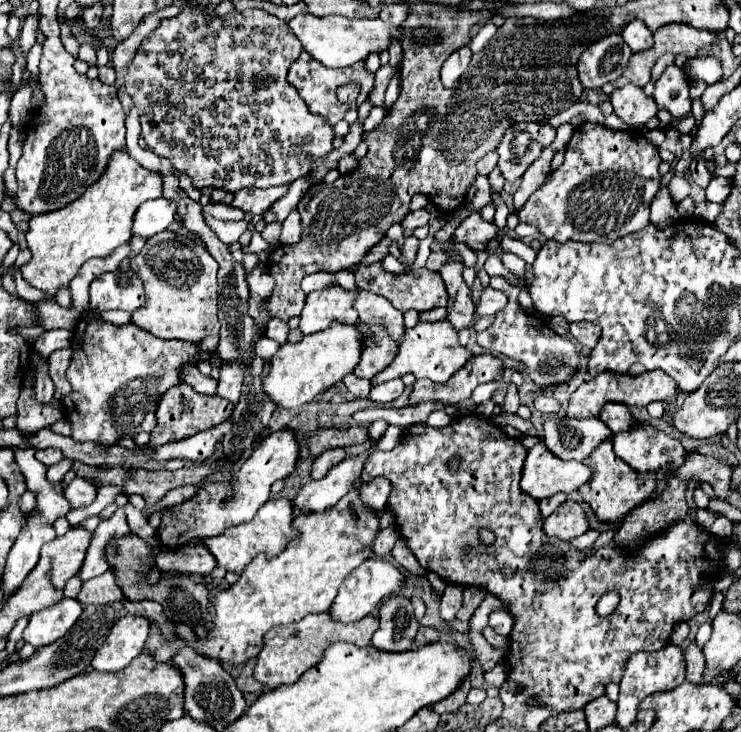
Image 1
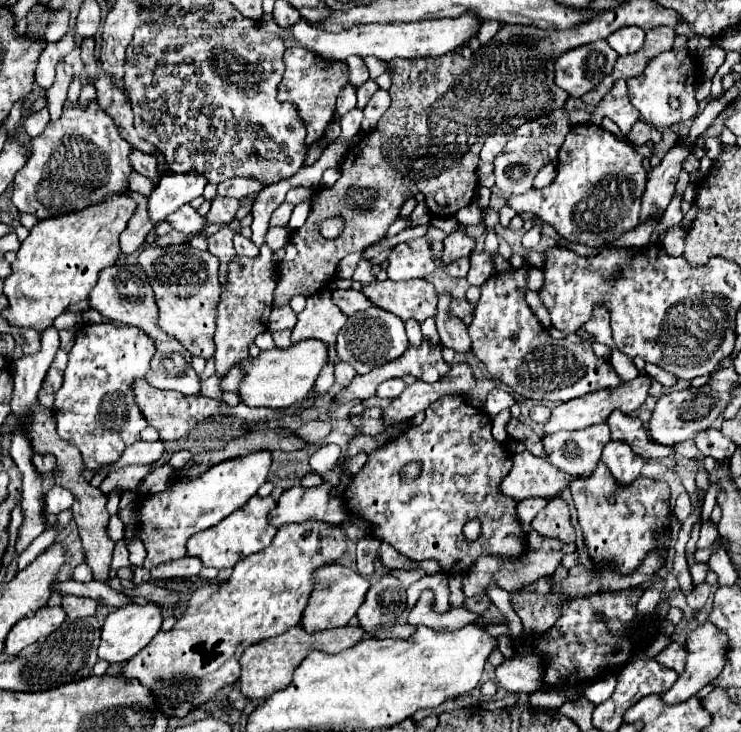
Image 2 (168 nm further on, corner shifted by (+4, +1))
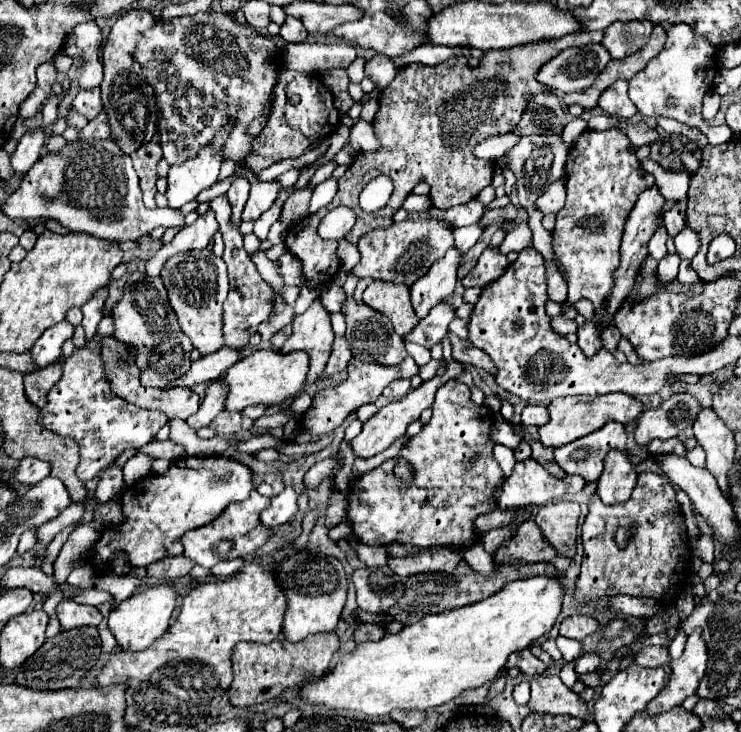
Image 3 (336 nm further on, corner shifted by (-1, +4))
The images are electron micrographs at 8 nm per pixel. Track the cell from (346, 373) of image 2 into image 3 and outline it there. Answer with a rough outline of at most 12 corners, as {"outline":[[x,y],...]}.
{"outline":[[336,336],[324,376],[346,370],[352,354],[348,342]]}

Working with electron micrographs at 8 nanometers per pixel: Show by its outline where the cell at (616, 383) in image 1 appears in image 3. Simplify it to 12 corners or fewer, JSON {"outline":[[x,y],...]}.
{"outline":[[628,394],[552,400],[538,428],[560,448],[606,422],[632,424],[642,402]]}

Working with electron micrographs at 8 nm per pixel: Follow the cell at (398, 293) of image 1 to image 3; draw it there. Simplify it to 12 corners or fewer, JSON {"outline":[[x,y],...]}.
{"outline":[[378,280],[362,300],[388,316],[394,332],[408,334],[418,324],[408,284]]}

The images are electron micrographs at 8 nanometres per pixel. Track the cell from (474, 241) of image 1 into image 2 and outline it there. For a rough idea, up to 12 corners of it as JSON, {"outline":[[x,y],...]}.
{"outline":[[467,225],[445,237],[445,263],[469,257],[475,239],[465,233]]}

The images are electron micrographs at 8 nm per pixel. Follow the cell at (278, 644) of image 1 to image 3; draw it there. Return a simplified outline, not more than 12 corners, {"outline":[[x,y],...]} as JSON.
{"outline":[[334,632],[240,642],[232,650],[230,704],[248,708],[322,676]]}

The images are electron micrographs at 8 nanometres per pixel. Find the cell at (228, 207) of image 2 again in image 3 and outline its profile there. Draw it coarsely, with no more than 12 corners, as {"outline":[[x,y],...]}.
{"outline":[[208,210],[146,262],[148,276],[186,250],[206,248],[218,222]]}

